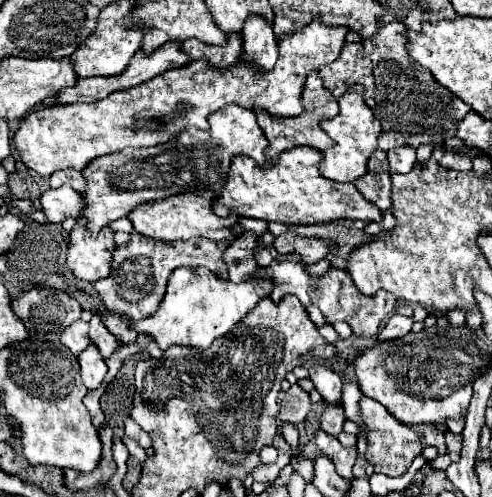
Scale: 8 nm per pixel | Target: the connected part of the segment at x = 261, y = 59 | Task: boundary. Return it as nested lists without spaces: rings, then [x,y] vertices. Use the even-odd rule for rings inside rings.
[[[248,17],[242,29],[242,59],[252,61],[258,69],[270,71],[278,59],[278,37],[272,31],[272,25],[264,17]]]

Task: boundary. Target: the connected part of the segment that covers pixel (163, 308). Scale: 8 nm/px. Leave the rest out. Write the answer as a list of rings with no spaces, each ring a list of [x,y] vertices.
[[[178,267],[170,275],[166,295],[156,313],[142,321],[130,321],[128,327],[136,333],[148,335],[160,349],[168,349],[170,345],[192,345],[206,349],[214,339],[224,337],[260,299],[268,297],[272,291],[270,281],[246,281],[232,283],[220,281],[206,269],[184,269]]]

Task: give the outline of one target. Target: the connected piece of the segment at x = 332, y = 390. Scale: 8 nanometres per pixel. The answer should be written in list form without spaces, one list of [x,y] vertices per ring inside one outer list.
[[[312,363],[308,367],[310,371],[310,379],[312,383],[316,385],[316,391],[328,401],[328,403],[336,403],[340,401],[340,395],[342,395],[342,379],[336,371],[324,367],[324,365],[318,365],[318,363]]]

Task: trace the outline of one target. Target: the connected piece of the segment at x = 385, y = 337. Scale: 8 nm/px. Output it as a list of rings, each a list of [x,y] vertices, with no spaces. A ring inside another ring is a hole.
[[[392,315],[388,319],[388,325],[378,333],[378,341],[390,341],[394,337],[402,337],[402,335],[410,333],[410,329],[412,329],[412,319],[410,317]]]

